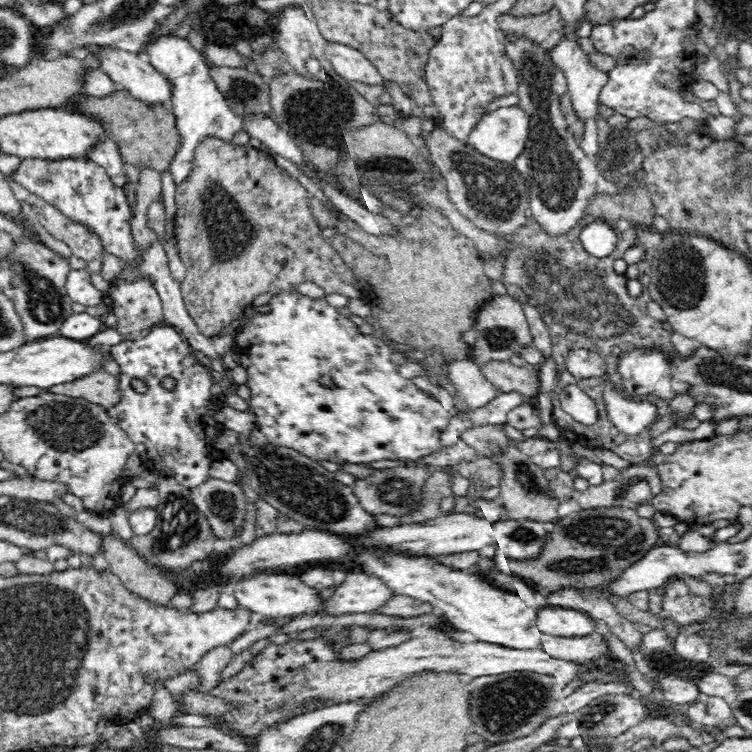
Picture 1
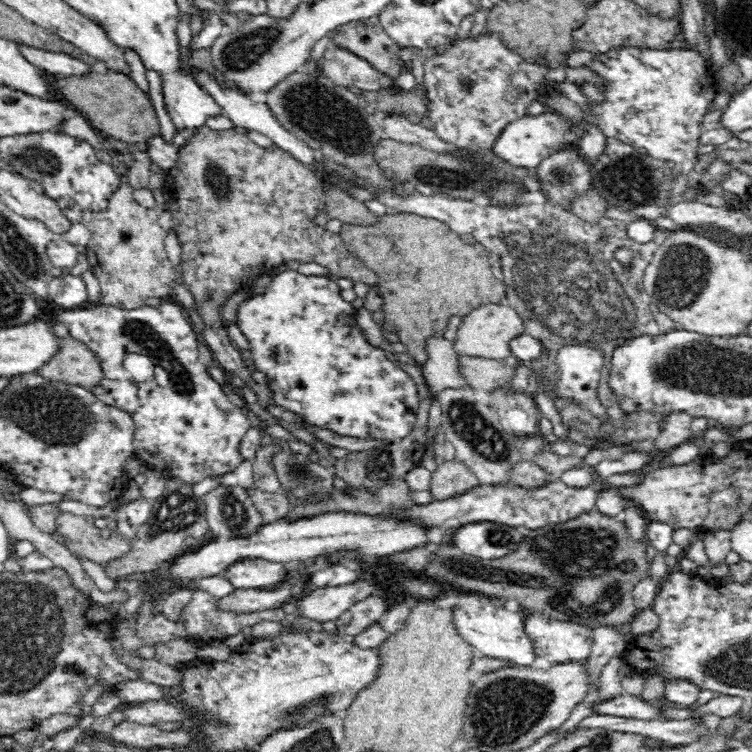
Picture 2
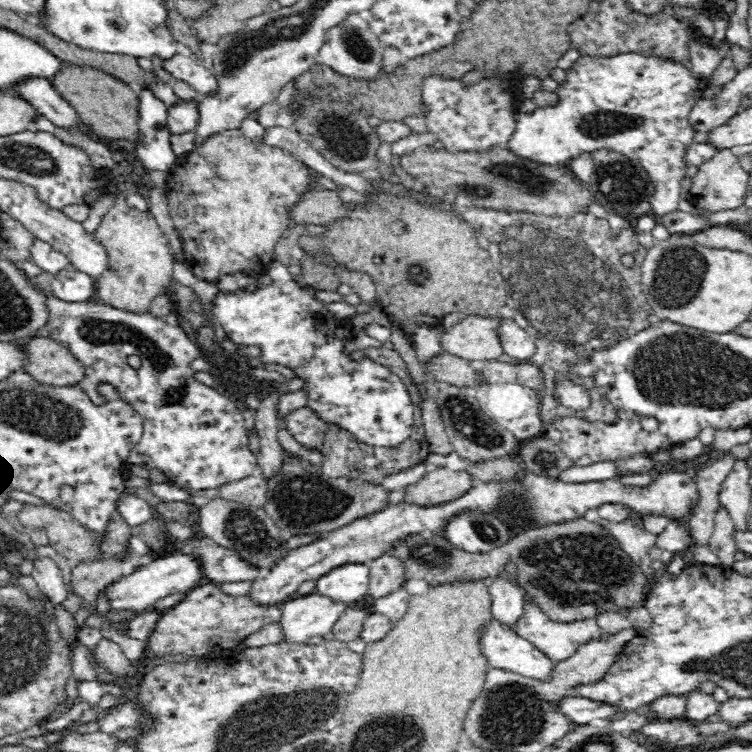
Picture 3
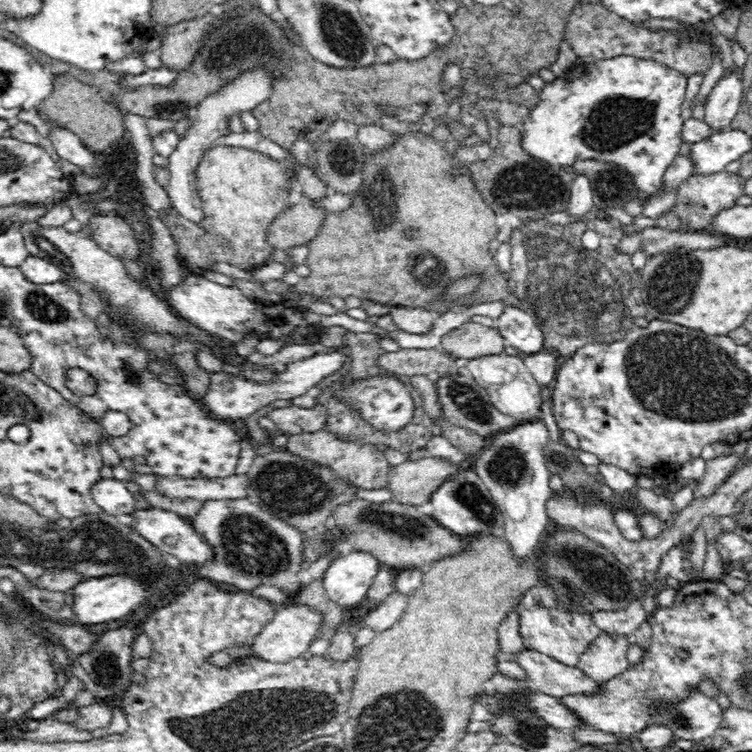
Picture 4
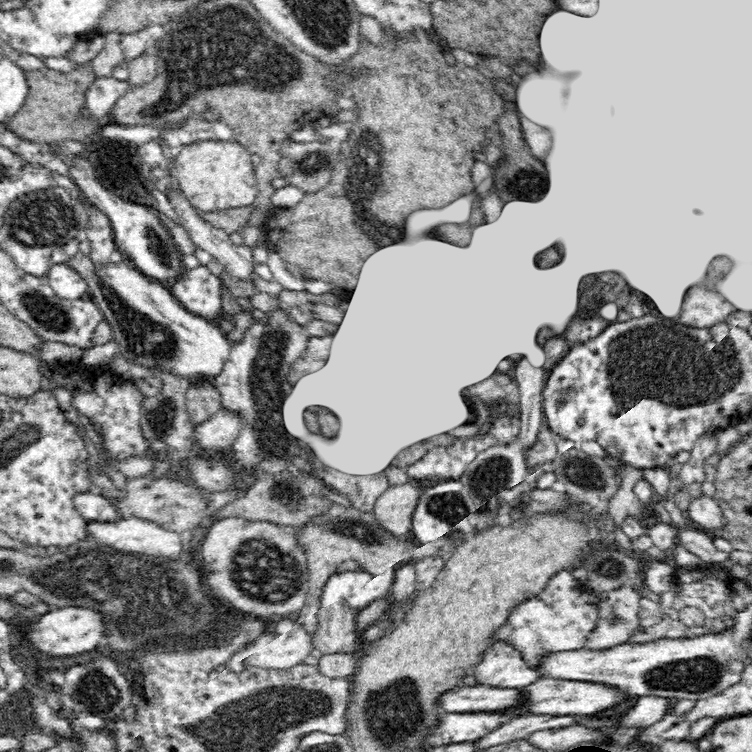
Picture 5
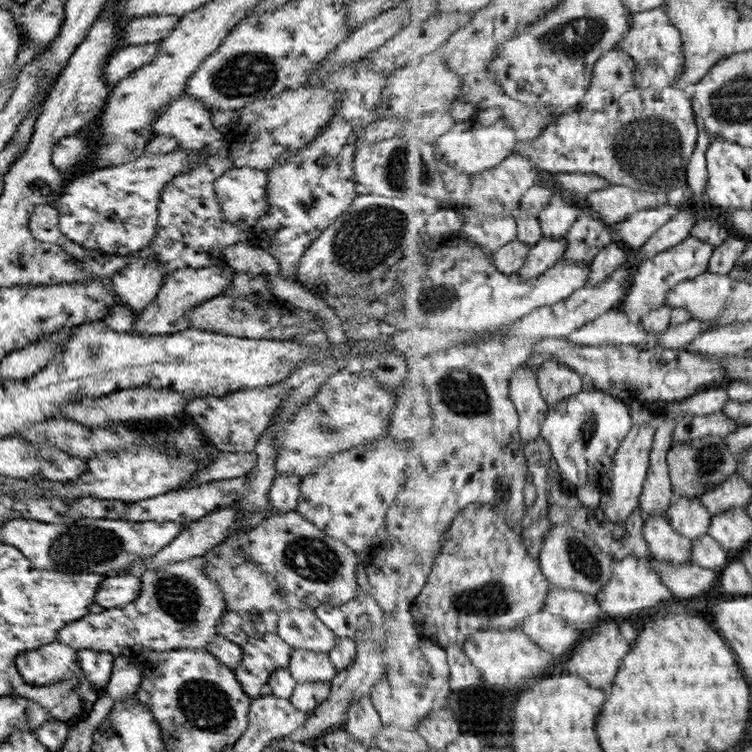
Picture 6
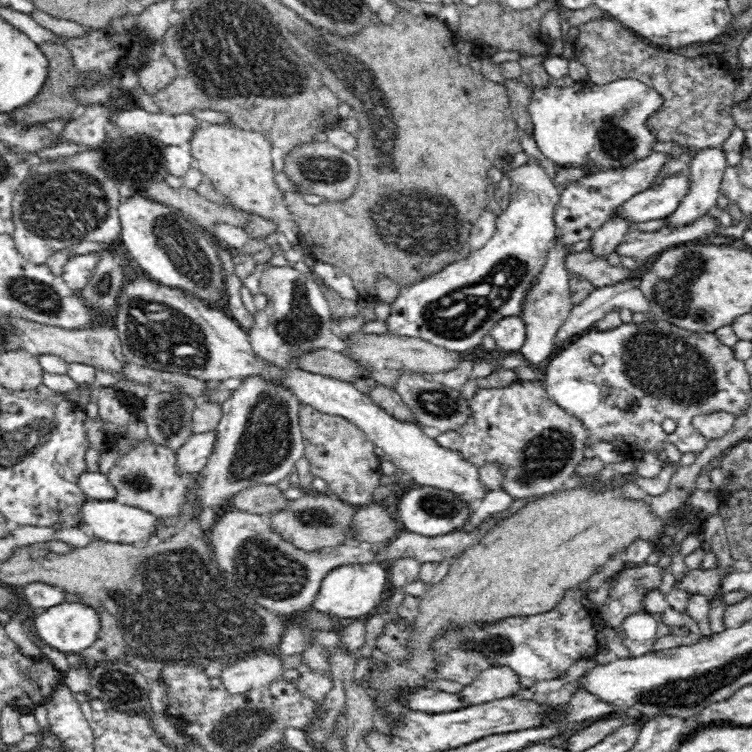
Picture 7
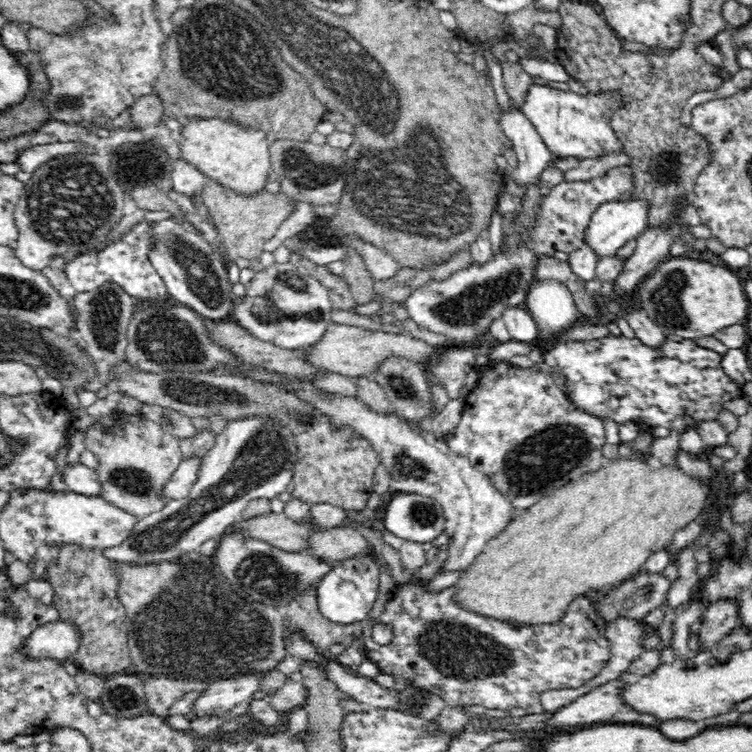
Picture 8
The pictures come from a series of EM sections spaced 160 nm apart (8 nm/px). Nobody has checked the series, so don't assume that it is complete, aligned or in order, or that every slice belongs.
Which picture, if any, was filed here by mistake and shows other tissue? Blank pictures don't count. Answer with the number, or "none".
6

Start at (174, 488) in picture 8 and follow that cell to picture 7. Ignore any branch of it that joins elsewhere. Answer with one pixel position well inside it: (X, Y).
(194, 456)

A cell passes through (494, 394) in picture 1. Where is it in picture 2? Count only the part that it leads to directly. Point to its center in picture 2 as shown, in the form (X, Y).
(443, 371)

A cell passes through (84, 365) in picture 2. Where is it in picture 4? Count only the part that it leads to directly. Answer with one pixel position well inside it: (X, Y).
(2, 349)

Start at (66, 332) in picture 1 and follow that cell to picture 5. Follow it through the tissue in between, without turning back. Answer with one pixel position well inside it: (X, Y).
(67, 284)

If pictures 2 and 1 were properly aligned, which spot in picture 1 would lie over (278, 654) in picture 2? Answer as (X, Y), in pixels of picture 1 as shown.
(274, 672)

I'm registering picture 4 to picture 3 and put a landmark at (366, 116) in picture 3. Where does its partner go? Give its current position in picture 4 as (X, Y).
(363, 120)

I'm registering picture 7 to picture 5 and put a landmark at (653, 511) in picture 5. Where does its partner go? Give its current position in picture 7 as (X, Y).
(659, 517)

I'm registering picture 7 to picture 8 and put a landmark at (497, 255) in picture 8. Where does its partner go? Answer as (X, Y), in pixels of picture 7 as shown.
(490, 264)

